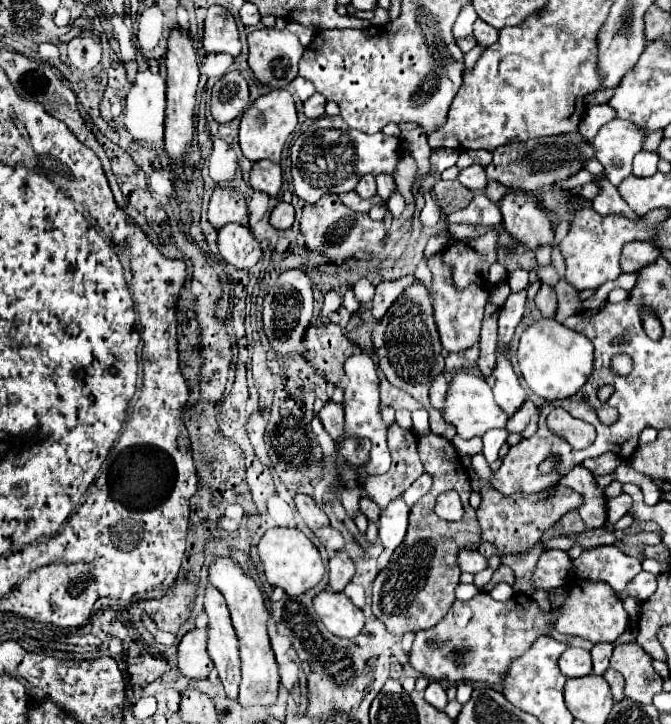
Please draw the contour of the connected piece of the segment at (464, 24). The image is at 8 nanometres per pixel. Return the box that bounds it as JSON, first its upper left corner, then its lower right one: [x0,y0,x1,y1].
[452,4,478,38]

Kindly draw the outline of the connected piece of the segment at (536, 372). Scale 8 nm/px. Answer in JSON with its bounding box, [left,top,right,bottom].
[518,318,592,400]

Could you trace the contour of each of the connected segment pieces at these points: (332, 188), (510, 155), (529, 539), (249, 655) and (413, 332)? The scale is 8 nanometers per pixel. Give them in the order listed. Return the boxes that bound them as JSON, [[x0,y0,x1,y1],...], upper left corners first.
[[292,116,400,204],[486,132,594,190],[478,484,582,554],[208,556,280,706],[372,284,444,410]]

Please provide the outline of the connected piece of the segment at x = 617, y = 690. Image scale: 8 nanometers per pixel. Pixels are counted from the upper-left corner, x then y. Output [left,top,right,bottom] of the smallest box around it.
[604,668,624,702]

